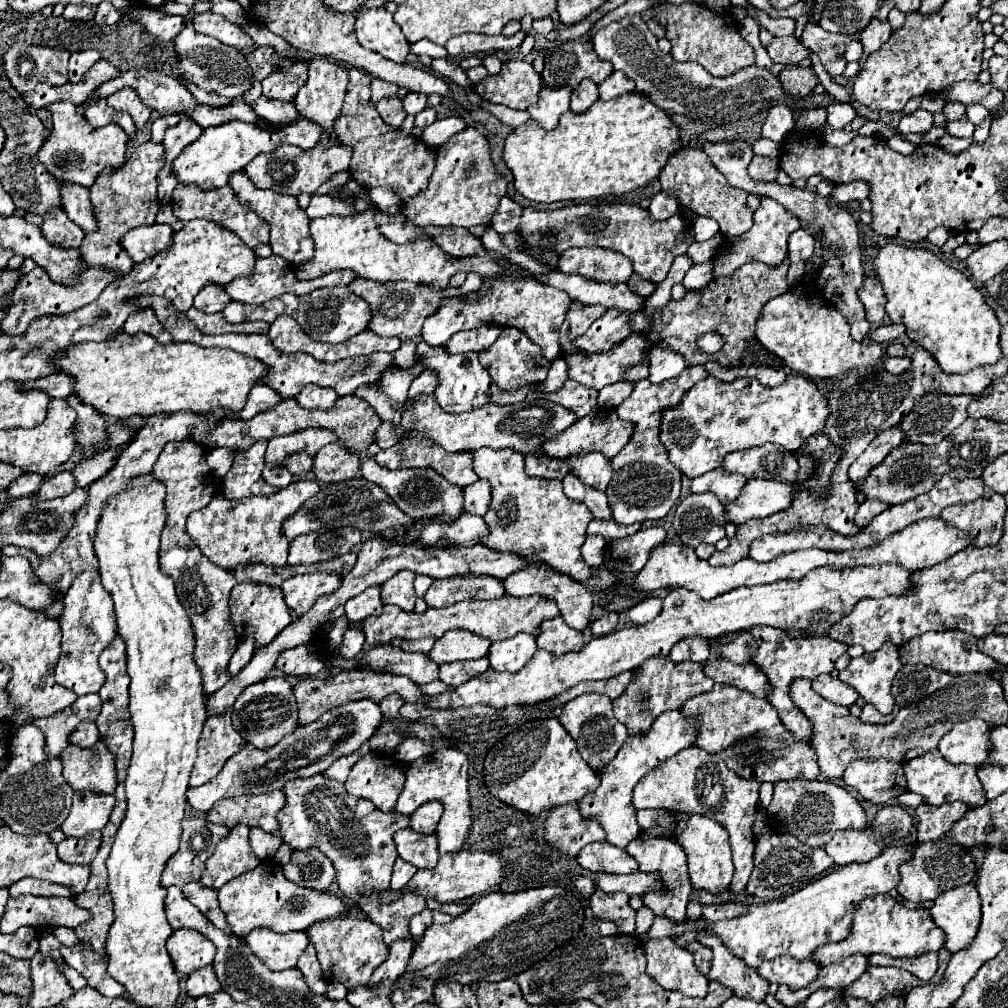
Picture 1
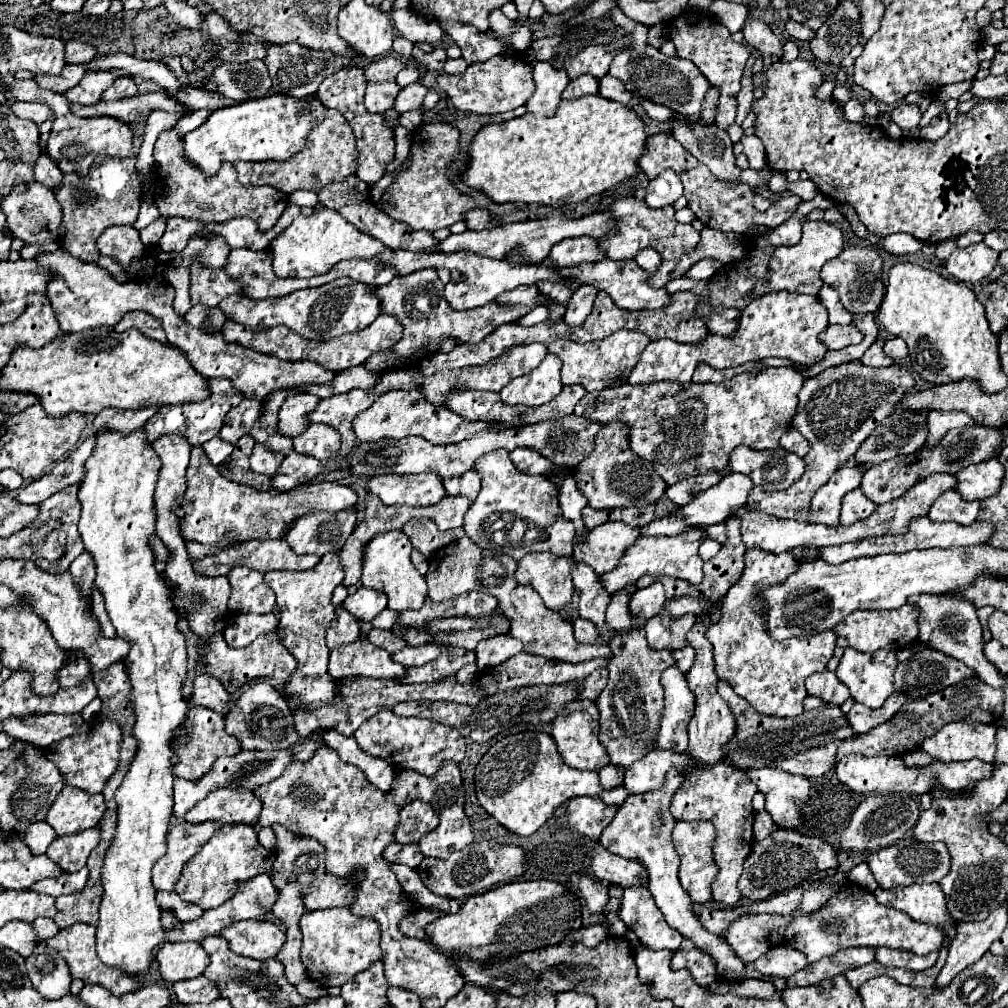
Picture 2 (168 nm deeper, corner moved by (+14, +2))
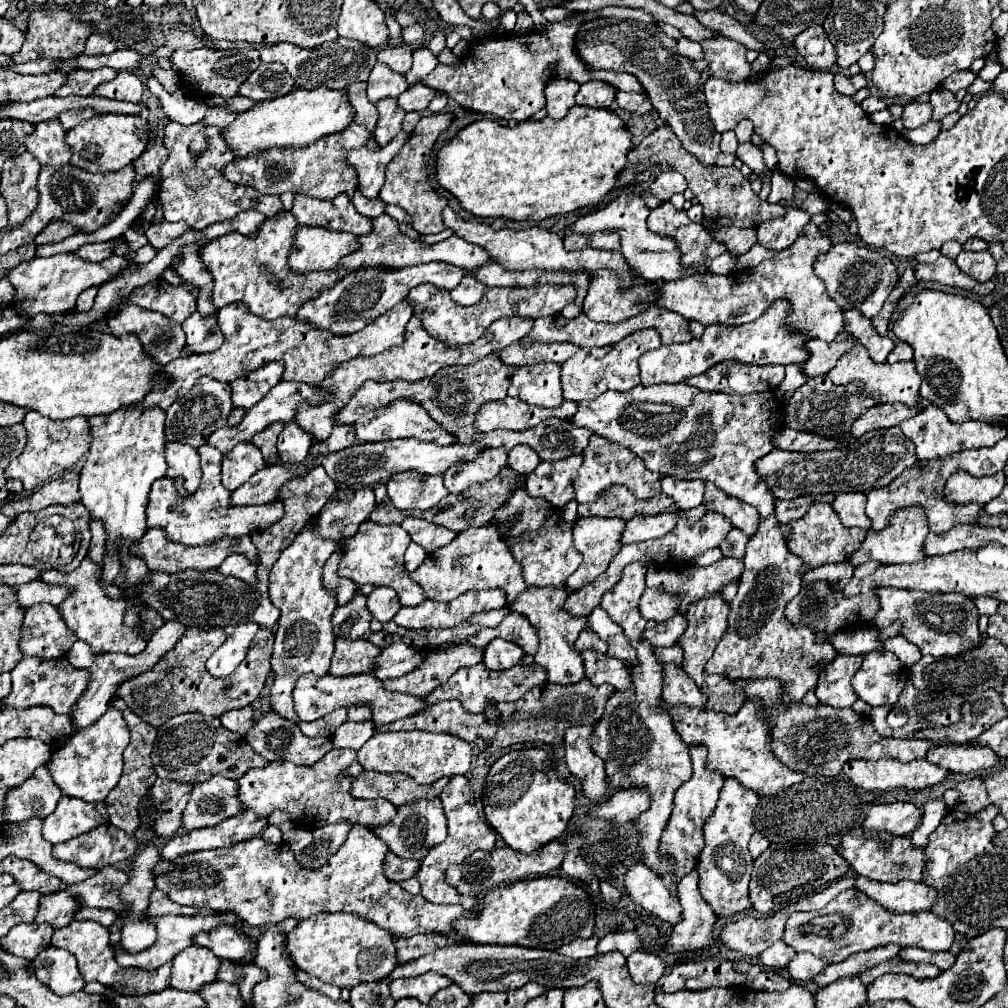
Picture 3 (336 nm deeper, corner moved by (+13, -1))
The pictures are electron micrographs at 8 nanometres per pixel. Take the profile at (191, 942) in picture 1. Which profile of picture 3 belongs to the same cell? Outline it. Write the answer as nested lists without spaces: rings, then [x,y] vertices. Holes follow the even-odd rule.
[[[190,945],[182,949],[172,959],[172,973],[170,973],[170,987],[182,991],[198,991],[204,983],[216,981],[220,959],[208,951],[206,947]]]

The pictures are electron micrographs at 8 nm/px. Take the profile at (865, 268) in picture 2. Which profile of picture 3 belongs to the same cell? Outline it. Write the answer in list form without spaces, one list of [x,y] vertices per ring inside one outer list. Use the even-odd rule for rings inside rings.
[[[836,243],[830,253],[814,263],[816,275],[824,281],[828,295],[842,309],[858,309],[866,319],[872,319],[884,305],[888,293],[898,283],[898,273],[890,257],[882,251],[872,251],[856,243]]]

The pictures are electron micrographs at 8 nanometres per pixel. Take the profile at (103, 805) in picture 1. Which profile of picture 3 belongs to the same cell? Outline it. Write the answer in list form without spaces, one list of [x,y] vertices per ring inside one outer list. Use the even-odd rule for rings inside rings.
[[[62,795],[52,815],[44,819],[44,837],[50,843],[64,843],[108,821],[106,803],[86,803]]]

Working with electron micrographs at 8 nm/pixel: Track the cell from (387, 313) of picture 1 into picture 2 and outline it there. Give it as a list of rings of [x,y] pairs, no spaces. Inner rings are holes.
[[[433,268],[419,270],[409,276],[397,276],[391,280],[391,284],[379,286],[377,296],[383,300],[381,302],[383,314],[393,314],[405,326],[403,338],[393,346],[393,350],[399,356],[413,356],[413,354],[433,356],[447,338],[455,340],[455,344],[477,344],[477,340],[489,336],[493,328],[499,328],[501,324],[511,324],[533,310],[533,308],[505,308],[505,304],[493,304],[493,302],[465,312],[455,310],[445,300],[443,282],[439,280]]]

